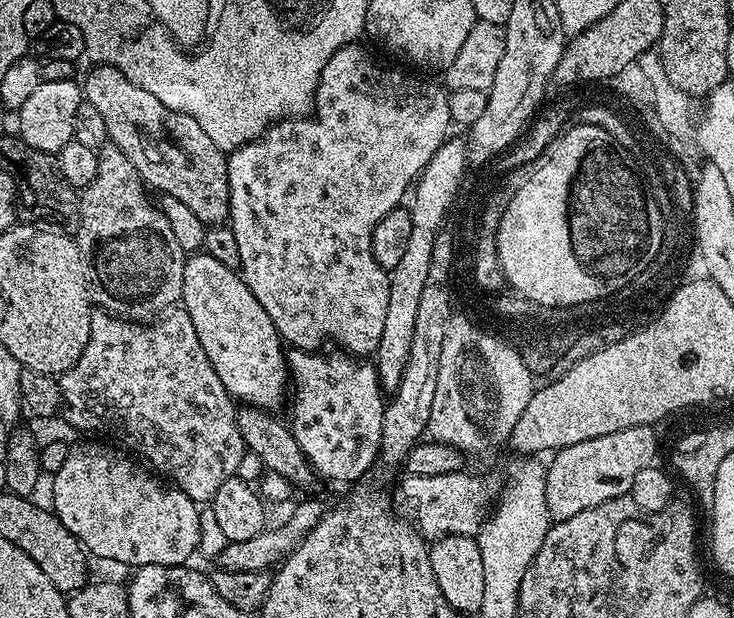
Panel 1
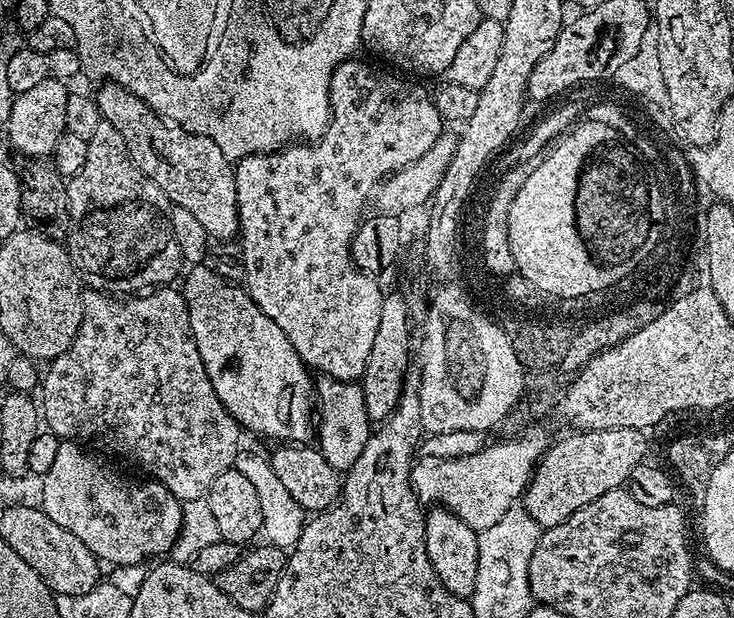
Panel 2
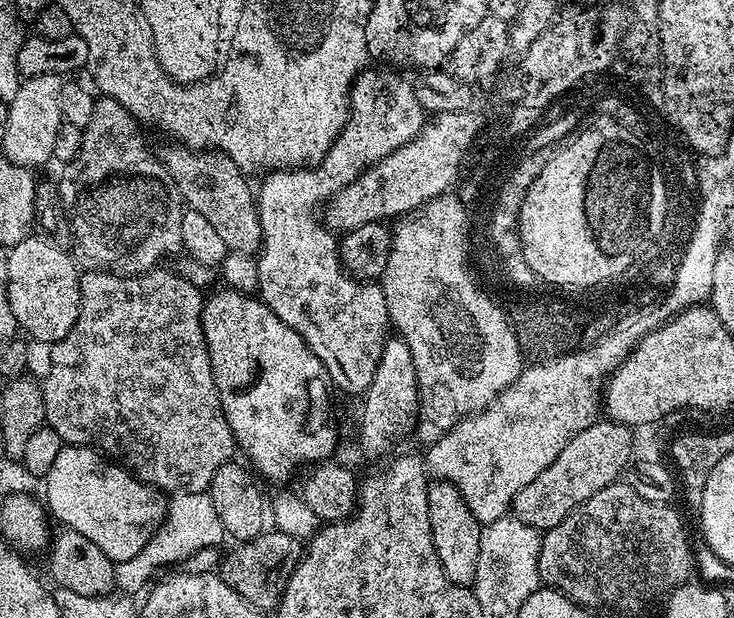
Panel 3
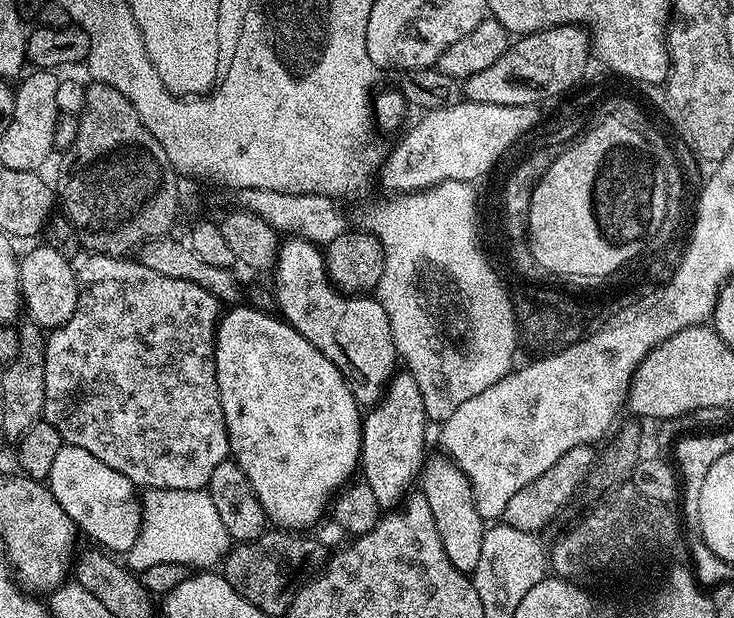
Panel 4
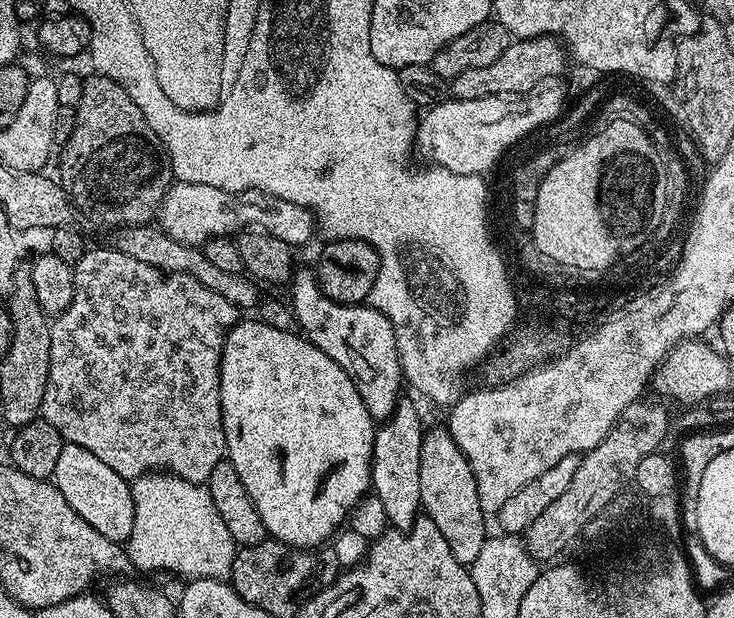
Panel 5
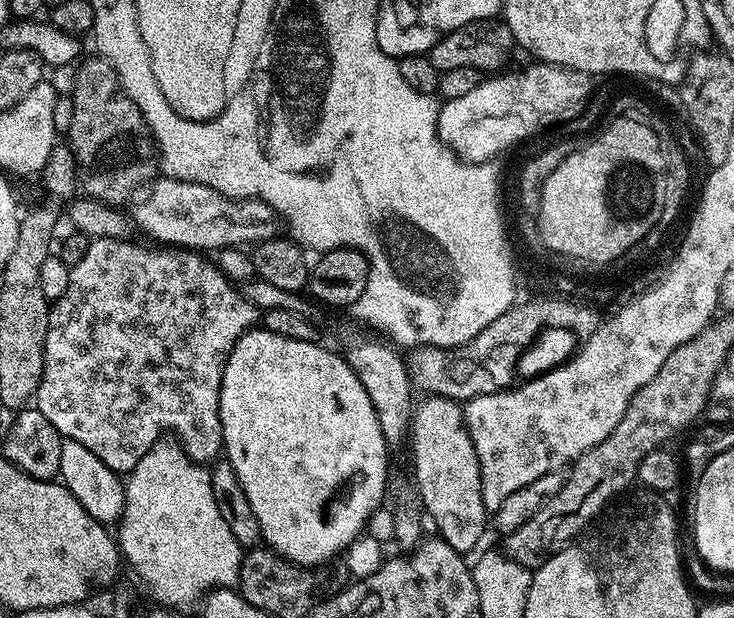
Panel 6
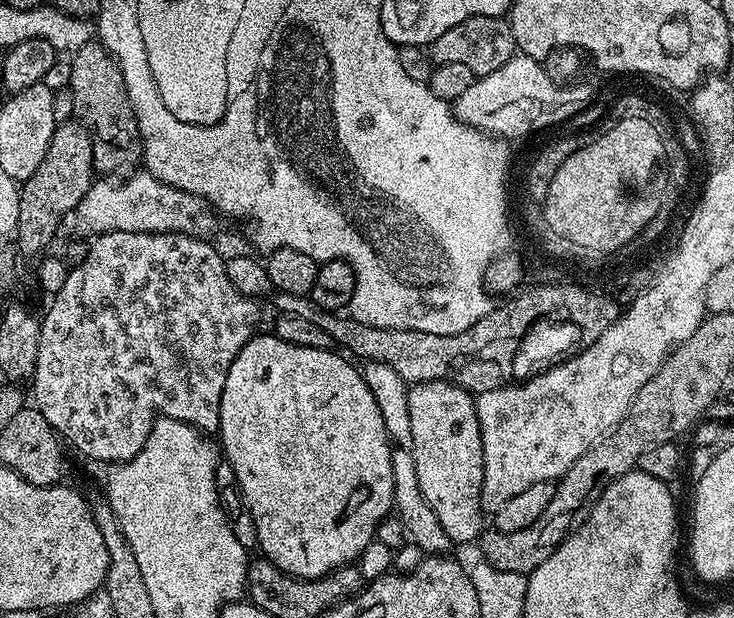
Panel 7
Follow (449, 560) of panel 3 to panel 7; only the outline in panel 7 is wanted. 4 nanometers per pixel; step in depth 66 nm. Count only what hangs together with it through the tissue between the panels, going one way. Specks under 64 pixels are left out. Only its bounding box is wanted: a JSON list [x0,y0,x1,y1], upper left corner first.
[408,380,486,545]

